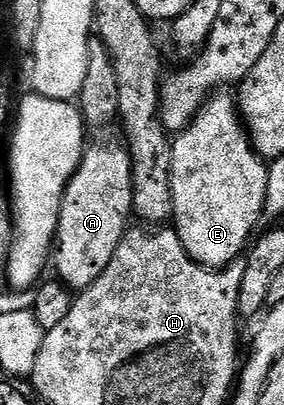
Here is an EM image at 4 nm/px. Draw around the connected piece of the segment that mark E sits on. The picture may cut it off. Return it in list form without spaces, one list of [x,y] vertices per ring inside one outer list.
[[[213,92],[188,128],[172,142],[174,228],[188,254],[199,265],[207,265],[209,269],[223,269],[245,252],[257,232],[256,224],[262,221],[264,200],[268,194],[268,165],[248,140],[248,131],[238,112],[237,98],[226,92]]]

